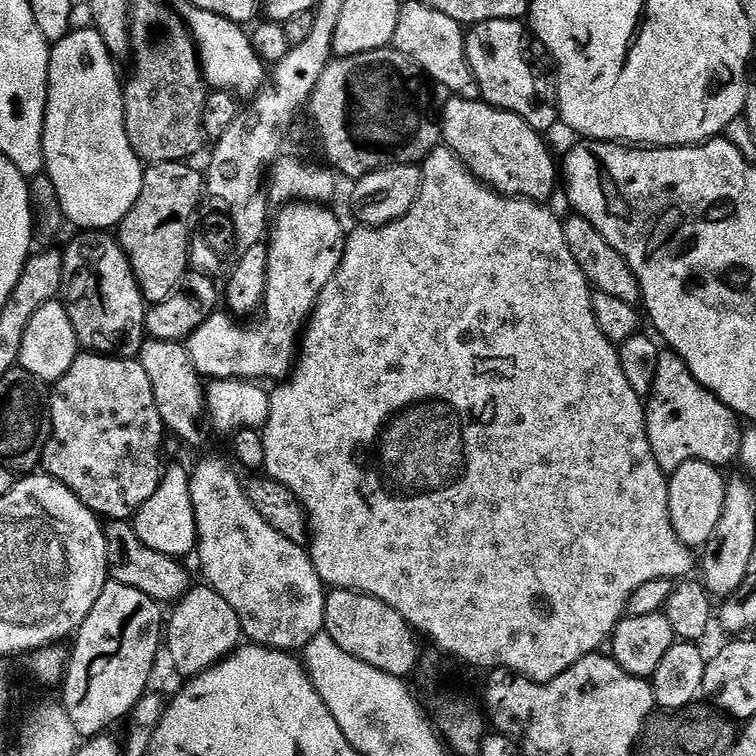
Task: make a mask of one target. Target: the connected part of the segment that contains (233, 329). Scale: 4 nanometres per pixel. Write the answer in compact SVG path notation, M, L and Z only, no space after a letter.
M209 322L204 324L193 336L189 336L186 341L186 347L188 349L188 353L190 354L190 358L194 362L194 366L197 370L199 370L201 377L211 378L212 380L249 380L251 382L265 382L264 380L280 380L276 382L284 382L289 379L290 373L294 368L294 356L292 356L288 352L271 352L268 347L272 344L272 336L271 336L272 328L268 324L264 324L260 328L260 333L257 334L254 329L248 328L239 328L236 324L215 324L215 322Z

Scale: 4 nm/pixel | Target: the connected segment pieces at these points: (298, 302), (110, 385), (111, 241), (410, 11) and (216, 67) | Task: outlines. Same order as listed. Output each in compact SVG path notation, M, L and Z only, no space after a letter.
M296 202L293 203L291 206L285 207L283 209L284 212L281 214L280 217L276 220L276 225L272 228L272 244L269 243L267 245L268 250L268 288L267 292L264 295L262 308L263 311L268 311L268 316L270 319L273 320L274 323L280 324L283 320L296 320L299 318L300 315L304 312L304 303L309 300L309 302L315 301L316 298L320 295L320 291L328 285L330 282L330 278L334 278L334 274L338 270L338 266L340 265L340 260L344 256L344 245L346 243L346 231L344 232L344 228L340 225L340 220L338 217L335 216L332 212L327 212L327 207L324 206L317 206L315 203L312 202Z
M77 355L76 361L70 366L70 370L61 380L55 381L50 392L50 407L52 410L52 437L48 439L48 445L44 451L42 468L47 475L54 477L60 484L64 484L82 503L101 518L107 518L112 522L128 522L135 517L136 512L150 498L154 496L162 479L162 467L160 468L160 447L164 444L166 429L162 422L162 414L158 414L158 402L154 402L154 386L150 386L150 377L139 362L139 359L119 360L116 356L84 356Z
M88 230L80 234L68 249L63 249L62 255L62 296L72 300L73 324L81 329L105 328L118 344L128 344L132 339L143 341L146 336L146 301L130 262L120 249L119 239L104 230Z
M426 2L405 3L401 7L394 48L412 60L429 81L437 80L442 87L449 88L452 94L472 94L477 91L472 67L466 58L465 41L465 25L450 18L450 14L442 14L442 10L434 10Z
M199 6L183 9L182 15L185 24L192 31L192 40L200 58L200 68L204 72L209 89L221 88L222 91L233 92L236 96L252 98L265 87L266 64L252 45L251 35L246 31L245 25L235 24L230 18L219 16Z

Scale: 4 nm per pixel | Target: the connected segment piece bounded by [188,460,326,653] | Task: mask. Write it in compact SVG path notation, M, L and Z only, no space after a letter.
M208 460L205 464L200 464L190 472L190 483L188 486L192 495L192 505L194 506L194 518L196 519L196 538L198 541L198 557L200 556L200 568L204 571L207 587L212 588L218 594L222 594L222 598L226 598L226 602L230 602L230 606L234 606L234 614L238 614L240 619L240 627L243 635L248 636L253 645L263 646L266 648L274 648L282 652L291 653L292 648L303 650L308 647L308 643L314 637L324 632L324 597L326 595L326 585L321 580L320 575L316 572L316 567L312 564L311 555L301 545L290 542L290 538L282 538L282 534L278 534L278 530L274 530L270 526L270 522L266 522L266 518L262 518L262 514L258 514L258 510L253 506L252 500L248 497L245 485L240 485L240 480L227 468L224 464L219 464L216 460Z

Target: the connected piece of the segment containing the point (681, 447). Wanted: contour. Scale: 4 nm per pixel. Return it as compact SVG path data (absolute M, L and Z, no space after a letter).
M661 355L652 390L646 400L646 415L652 453L665 470L675 470L691 460L723 466L739 457L741 421L711 390L698 383L680 356Z

